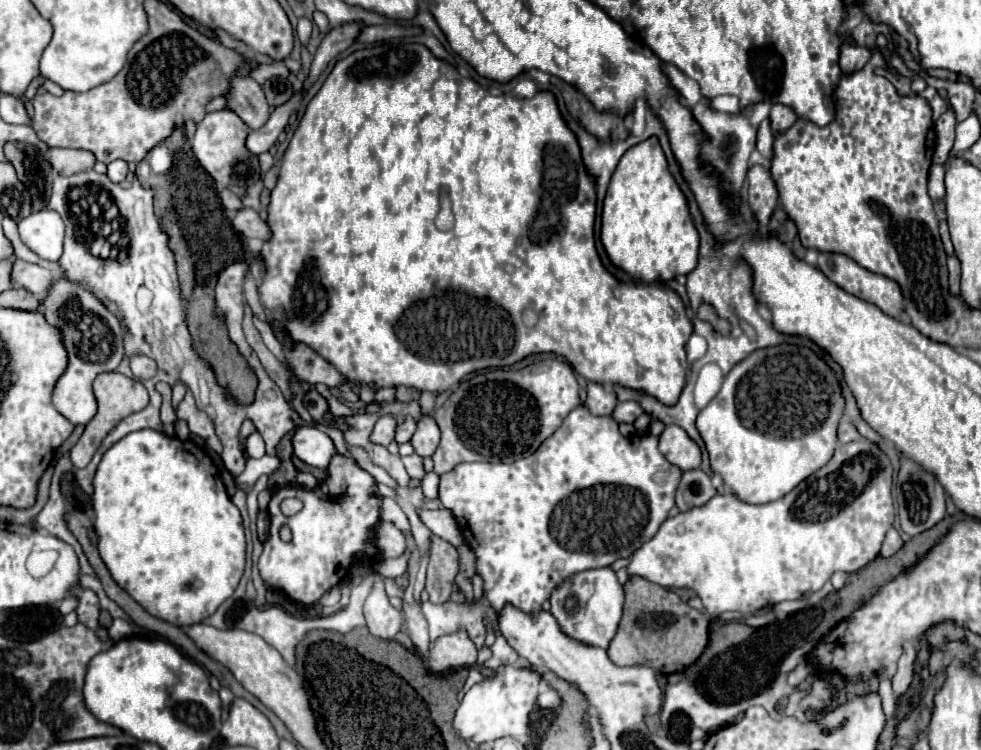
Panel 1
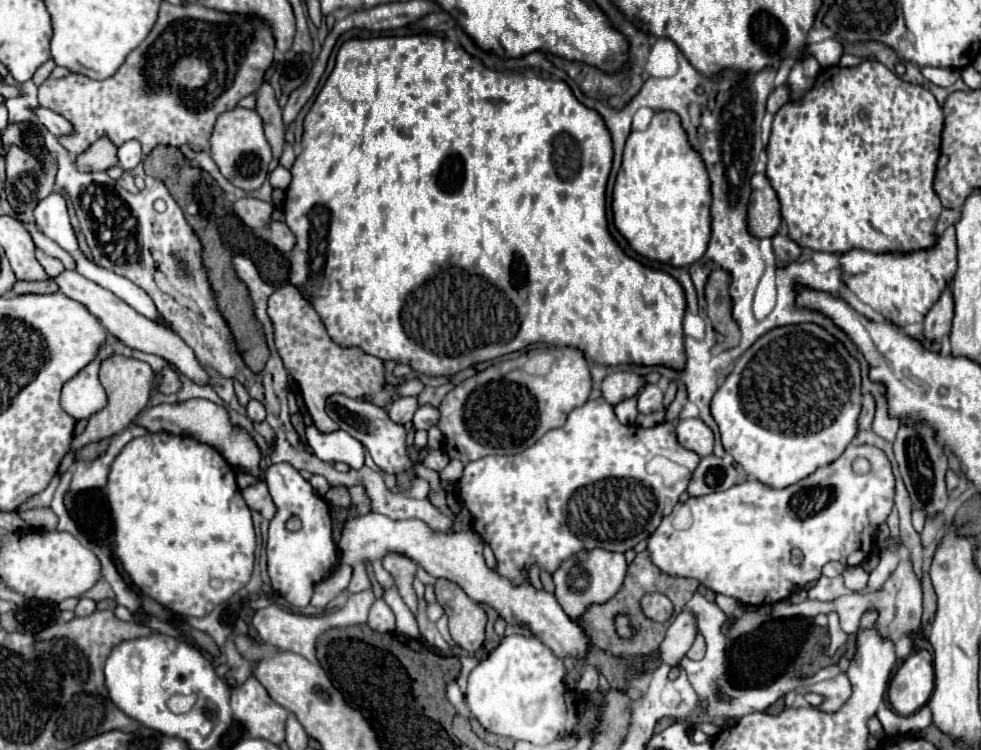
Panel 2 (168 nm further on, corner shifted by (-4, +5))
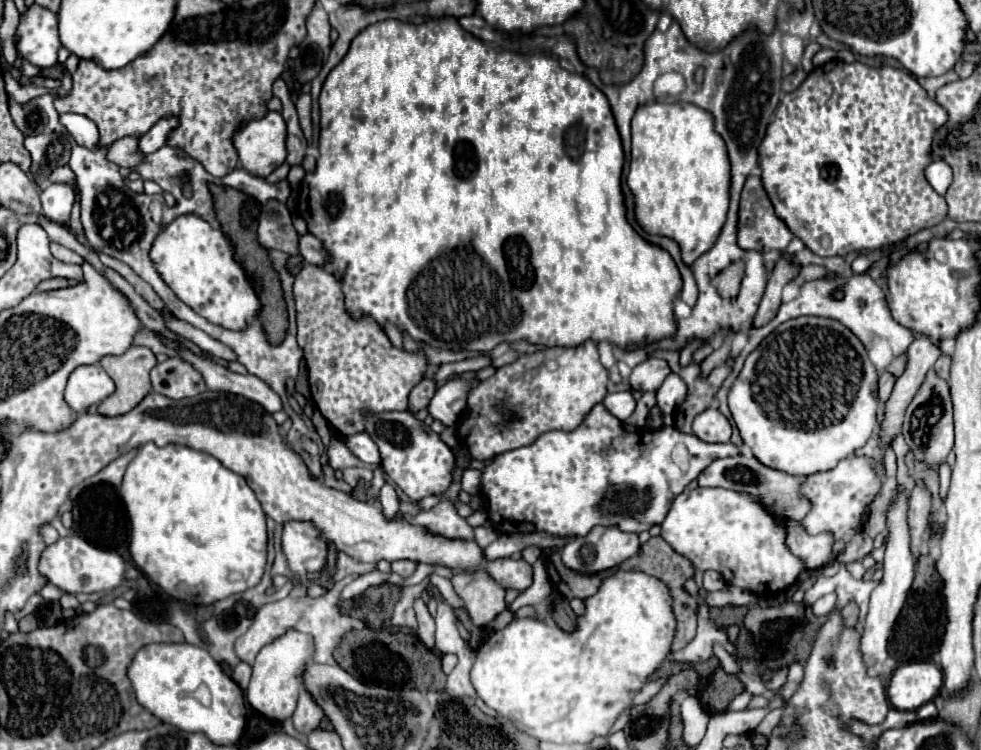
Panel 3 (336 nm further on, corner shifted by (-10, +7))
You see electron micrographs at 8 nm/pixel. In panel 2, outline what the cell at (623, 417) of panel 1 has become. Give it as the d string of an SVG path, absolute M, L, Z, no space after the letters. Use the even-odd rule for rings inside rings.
M648 384L638 392L638 412L652 414L662 408L662 390L656 384Z

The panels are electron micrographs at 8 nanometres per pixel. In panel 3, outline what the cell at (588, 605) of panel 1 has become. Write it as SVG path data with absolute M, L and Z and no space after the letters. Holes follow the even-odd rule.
M594 526L590 534L574 538L562 548L562 560L572 570L594 574L618 566L634 556L638 548L638 534L626 534L618 526Z

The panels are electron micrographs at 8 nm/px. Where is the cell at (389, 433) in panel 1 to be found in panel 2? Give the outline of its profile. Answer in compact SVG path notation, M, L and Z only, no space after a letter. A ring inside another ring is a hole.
M396 398L390 406L388 406L388 416L392 422L396 424L406 424L412 420L414 412L418 410L418 402L416 398Z

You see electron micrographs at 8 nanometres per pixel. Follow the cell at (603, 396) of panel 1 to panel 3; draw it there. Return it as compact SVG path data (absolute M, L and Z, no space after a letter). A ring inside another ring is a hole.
M648 358L642 364L638 364L636 368L632 368L632 374L628 378L630 386L634 390L658 390L658 386L664 382L664 378L670 374L670 366L666 360L660 358Z

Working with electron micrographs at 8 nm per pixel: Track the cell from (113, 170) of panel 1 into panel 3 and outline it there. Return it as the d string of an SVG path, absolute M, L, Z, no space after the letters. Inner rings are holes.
M164 116L160 118L142 138L140 138L140 152L144 154L152 154L156 150L160 150L162 146L166 146L168 136L172 130L178 128L178 116Z

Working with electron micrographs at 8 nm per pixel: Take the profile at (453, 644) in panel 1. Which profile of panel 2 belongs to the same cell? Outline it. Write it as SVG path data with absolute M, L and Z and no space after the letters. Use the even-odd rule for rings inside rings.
M438 578L434 584L436 602L444 608L450 620L450 636L452 640L466 652L474 654L484 644L484 624L486 614L484 610L470 600L464 590L444 578Z

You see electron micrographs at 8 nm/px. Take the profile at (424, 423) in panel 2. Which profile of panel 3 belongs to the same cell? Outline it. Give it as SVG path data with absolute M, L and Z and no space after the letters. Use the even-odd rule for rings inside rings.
M450 378L444 382L428 404L430 416L446 426L456 426L466 410L466 390L470 390L470 386L472 382L464 378Z

